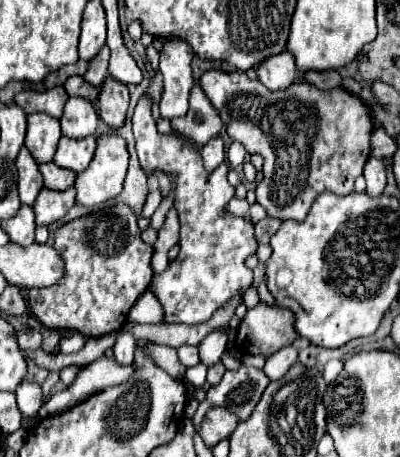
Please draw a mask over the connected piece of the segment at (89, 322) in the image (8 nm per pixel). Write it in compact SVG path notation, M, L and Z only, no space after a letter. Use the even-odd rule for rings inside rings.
M116 204L110 208L110 212L102 214L88 214L82 218L76 218L72 222L66 222L60 226L54 234L54 250L64 260L64 276L48 286L48 288L30 288L28 290L28 304L32 314L46 326L46 328L64 328L64 330L76 330L84 334L86 338L96 338L104 334L118 332L126 324L128 310L134 306L140 294L148 288L152 280L152 246L144 244L140 238L138 218L126 204Z

